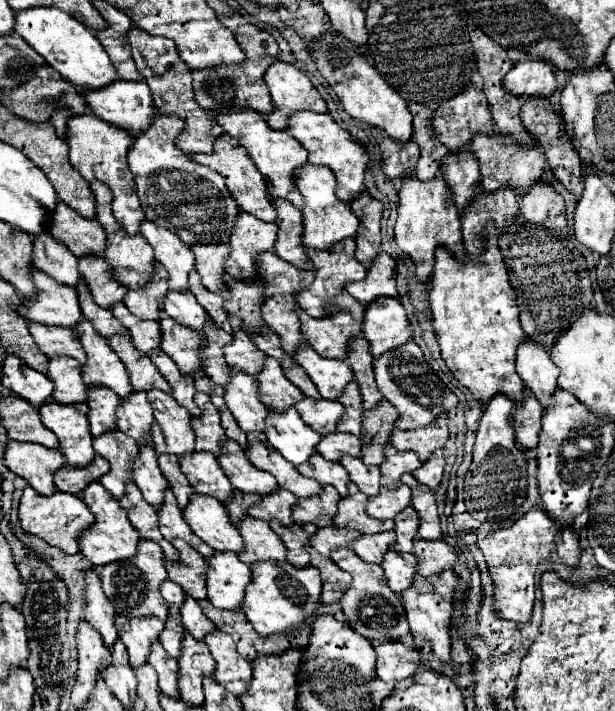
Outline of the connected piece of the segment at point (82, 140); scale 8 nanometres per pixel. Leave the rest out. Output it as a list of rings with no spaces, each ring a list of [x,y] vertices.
[[[73,115],[69,119],[69,135],[65,135],[69,143],[69,161],[71,165],[87,179],[99,179],[113,193],[113,215],[127,229],[127,233],[139,233],[139,223],[143,219],[143,209],[139,205],[135,193],[135,181],[127,167],[127,151],[133,143],[131,135],[125,135],[119,127],[97,119],[95,115]]]

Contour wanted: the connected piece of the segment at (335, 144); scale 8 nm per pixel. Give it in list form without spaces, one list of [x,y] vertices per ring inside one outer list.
[[[297,111],[289,117],[289,127],[287,131],[307,149],[309,153],[309,163],[315,165],[325,165],[335,173],[337,179],[337,189],[335,195],[345,201],[351,203],[361,191],[363,191],[363,177],[365,177],[365,167],[367,167],[367,153],[365,149],[345,131],[341,129],[329,113],[313,113],[313,111]]]

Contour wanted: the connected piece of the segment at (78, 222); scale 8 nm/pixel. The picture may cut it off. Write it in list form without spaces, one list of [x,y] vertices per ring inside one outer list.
[[[57,199],[57,207],[49,217],[49,233],[65,243],[77,257],[83,257],[87,253],[103,257],[107,237],[101,225],[95,219],[81,217],[61,199]]]

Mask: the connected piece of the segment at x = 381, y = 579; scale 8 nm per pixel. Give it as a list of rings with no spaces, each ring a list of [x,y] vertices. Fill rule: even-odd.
[[[349,547],[333,549],[331,561],[339,569],[345,569],[347,573],[351,573],[351,577],[353,577],[349,589],[341,597],[341,609],[345,613],[345,619],[349,621],[349,627],[353,627],[359,635],[367,637],[369,641],[385,641],[385,639],[411,641],[411,631],[409,631],[409,623],[405,619],[405,609],[401,603],[401,597],[389,589],[383,569],[377,563],[365,563],[363,559],[357,559],[355,551],[351,551]]]

